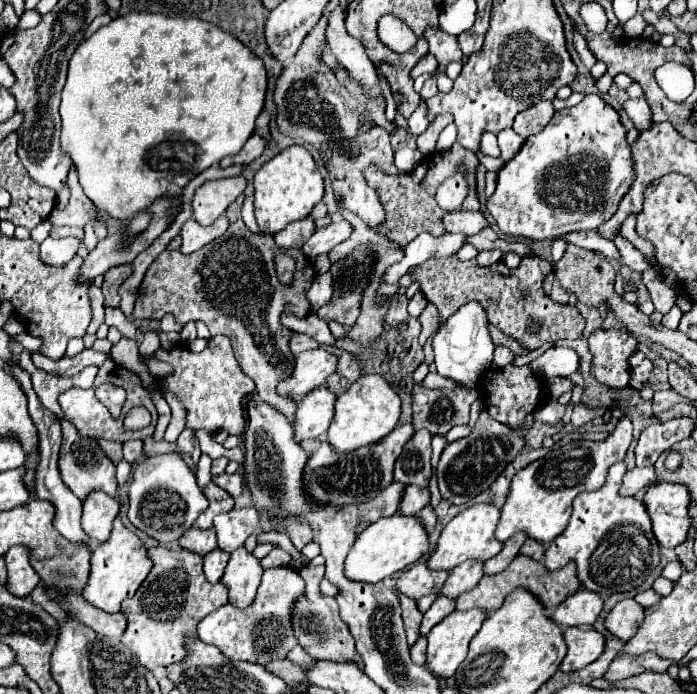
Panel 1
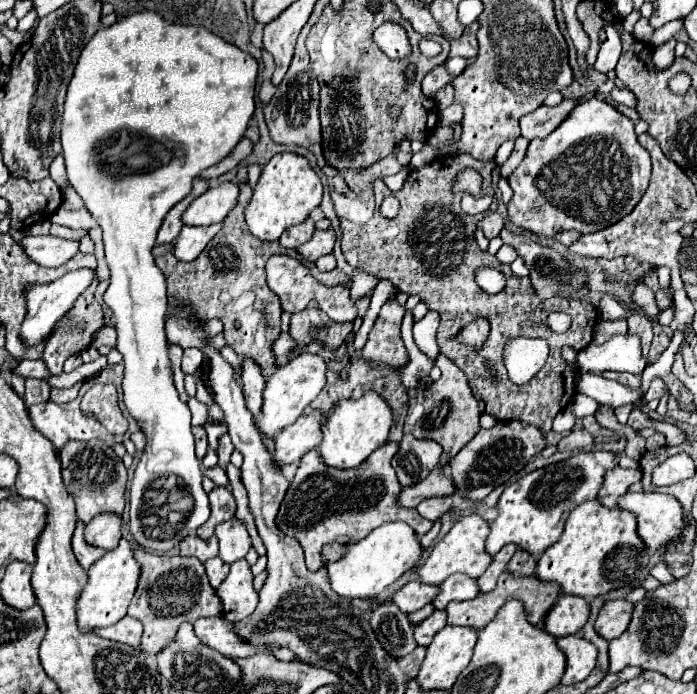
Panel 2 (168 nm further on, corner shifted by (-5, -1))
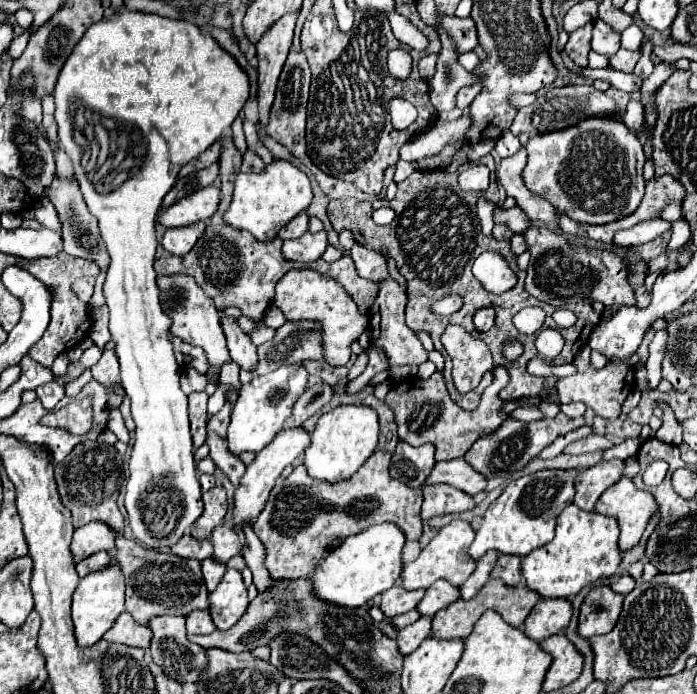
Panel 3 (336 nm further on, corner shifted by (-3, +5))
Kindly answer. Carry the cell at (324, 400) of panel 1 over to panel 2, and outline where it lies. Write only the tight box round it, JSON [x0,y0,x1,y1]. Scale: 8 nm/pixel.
[272,410,322,470]

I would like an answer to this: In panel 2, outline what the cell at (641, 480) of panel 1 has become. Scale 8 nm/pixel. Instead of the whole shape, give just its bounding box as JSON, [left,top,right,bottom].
[598,468,642,508]

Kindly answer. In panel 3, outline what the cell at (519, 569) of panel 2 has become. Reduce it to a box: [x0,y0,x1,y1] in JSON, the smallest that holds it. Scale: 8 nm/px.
[492,554,522,586]

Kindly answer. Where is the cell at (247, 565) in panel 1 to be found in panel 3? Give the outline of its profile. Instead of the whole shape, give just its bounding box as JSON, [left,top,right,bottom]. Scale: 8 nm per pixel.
[210,568,248,630]

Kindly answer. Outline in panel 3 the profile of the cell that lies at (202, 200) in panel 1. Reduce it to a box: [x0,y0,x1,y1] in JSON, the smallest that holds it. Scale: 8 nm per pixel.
[158,186,220,228]

